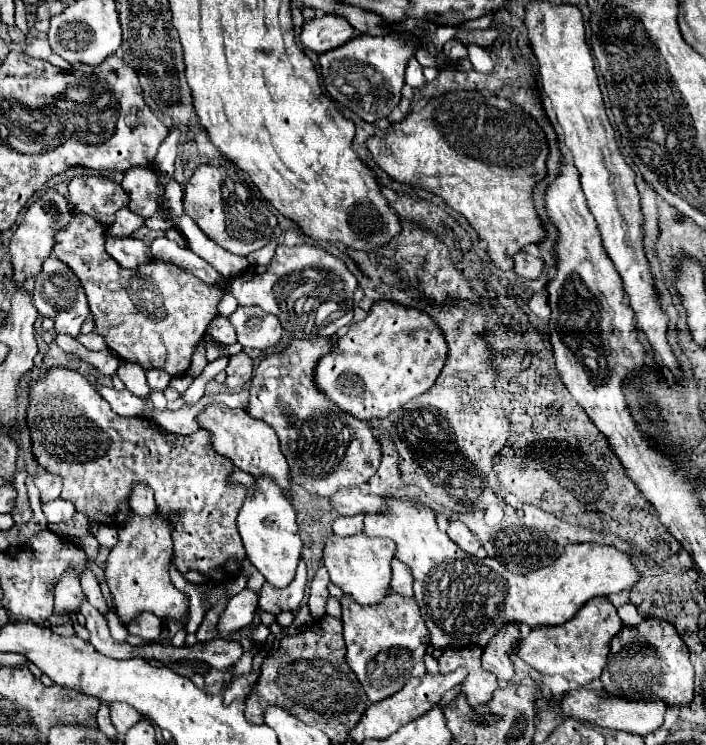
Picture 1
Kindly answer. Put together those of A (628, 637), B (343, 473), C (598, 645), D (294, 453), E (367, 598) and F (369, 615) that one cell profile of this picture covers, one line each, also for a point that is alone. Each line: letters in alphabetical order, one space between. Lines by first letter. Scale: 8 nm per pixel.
A
B D
C
E
F

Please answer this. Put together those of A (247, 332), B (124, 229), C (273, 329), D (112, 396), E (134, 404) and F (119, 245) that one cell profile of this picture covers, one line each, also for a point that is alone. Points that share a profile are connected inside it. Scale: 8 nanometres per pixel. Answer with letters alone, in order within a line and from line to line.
A C
B
D E
F

